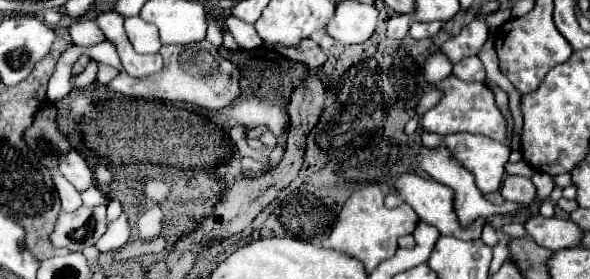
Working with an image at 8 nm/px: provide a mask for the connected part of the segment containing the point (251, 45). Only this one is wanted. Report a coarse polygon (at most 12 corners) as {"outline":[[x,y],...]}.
{"outline":[[228,17],[228,31],[242,49],[262,45],[254,25]]}

